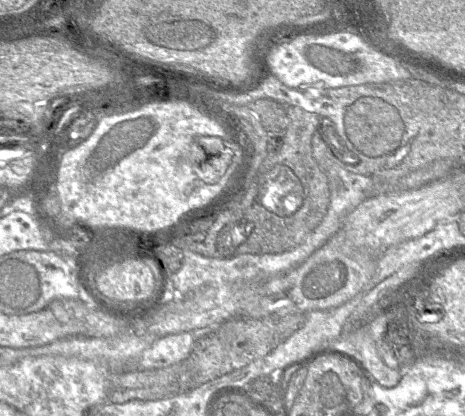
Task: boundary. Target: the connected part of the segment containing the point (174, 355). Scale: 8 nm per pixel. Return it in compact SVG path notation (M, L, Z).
M181 332L158 338L139 356L139 369L160 369L187 358L196 338L191 332Z

